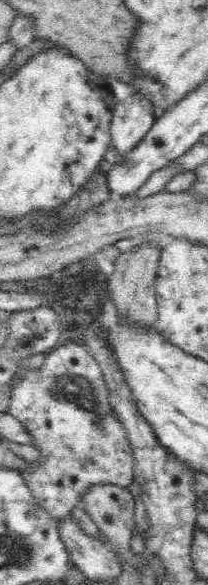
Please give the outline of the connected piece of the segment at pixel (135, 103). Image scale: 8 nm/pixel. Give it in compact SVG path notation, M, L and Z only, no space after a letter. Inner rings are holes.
M140 95L117 103L112 113L112 143L118 155L124 155L135 147L153 127L158 112Z

